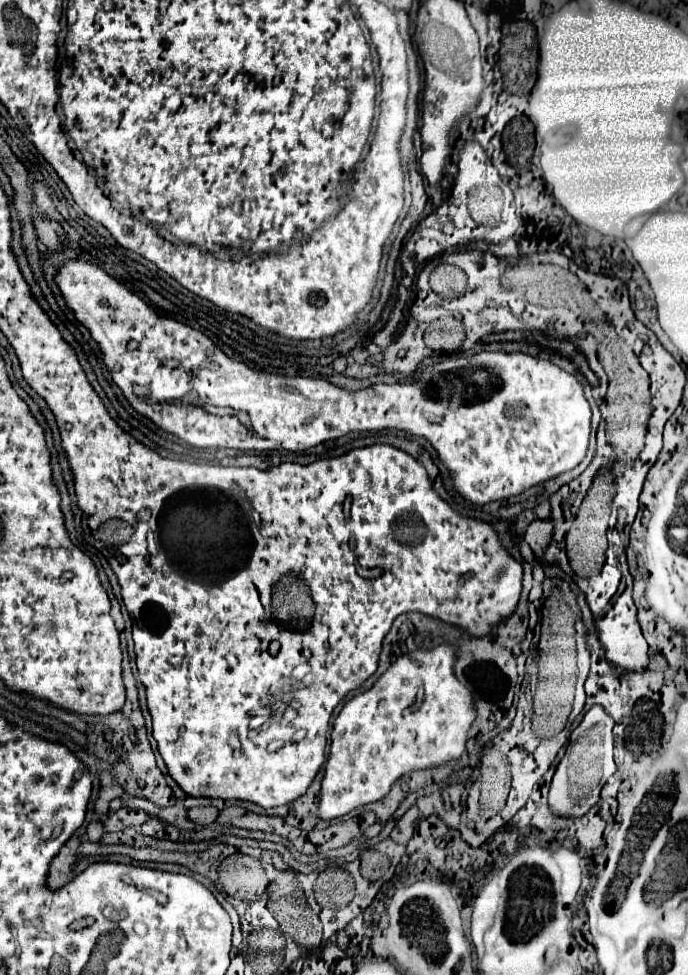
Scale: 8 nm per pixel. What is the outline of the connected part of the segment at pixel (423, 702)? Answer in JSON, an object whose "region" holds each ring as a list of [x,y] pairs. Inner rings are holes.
{"region":[[[438,646],[434,650],[418,650],[410,656],[400,656],[380,676],[380,680],[366,692],[354,696],[344,704],[332,730],[330,758],[326,762],[326,774],[322,780],[320,794],[320,820],[332,820],[348,814],[350,810],[382,800],[390,786],[412,770],[430,768],[458,758],[466,746],[466,732],[474,722],[474,706],[470,702],[470,692],[458,682],[452,672],[454,648]]]}

